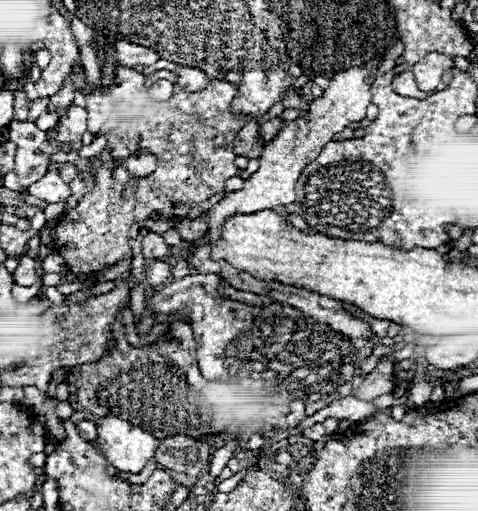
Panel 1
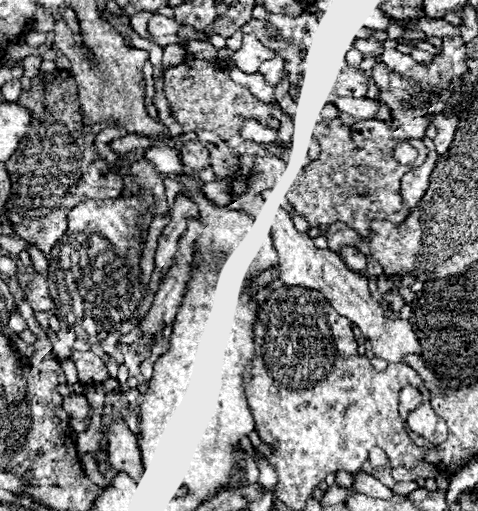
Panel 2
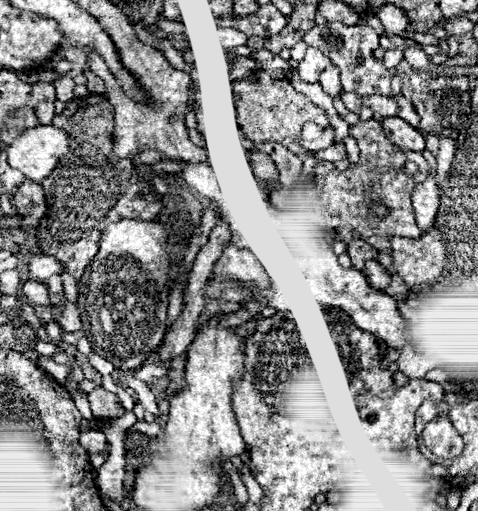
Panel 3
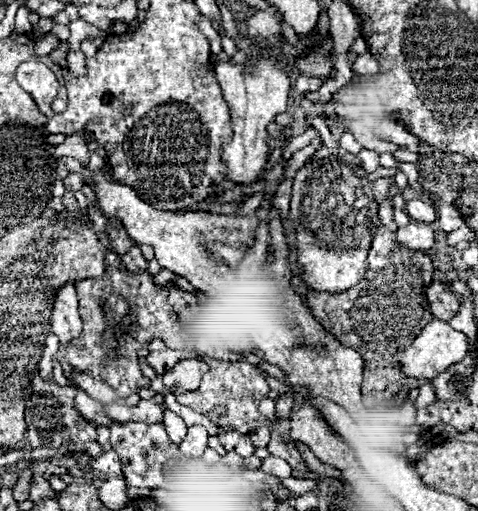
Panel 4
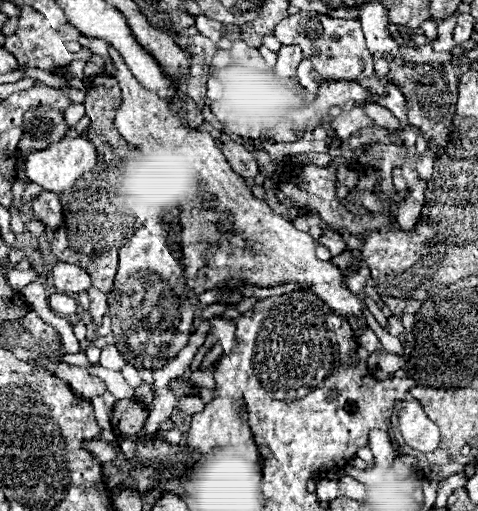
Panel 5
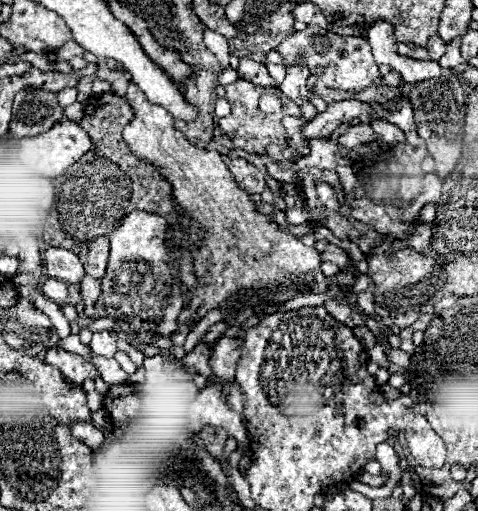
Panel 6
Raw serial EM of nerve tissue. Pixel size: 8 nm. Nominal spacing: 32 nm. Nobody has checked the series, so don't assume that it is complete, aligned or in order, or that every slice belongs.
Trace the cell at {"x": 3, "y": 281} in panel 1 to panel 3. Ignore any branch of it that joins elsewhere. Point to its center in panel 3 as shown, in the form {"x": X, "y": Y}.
{"x": 222, "y": 6}

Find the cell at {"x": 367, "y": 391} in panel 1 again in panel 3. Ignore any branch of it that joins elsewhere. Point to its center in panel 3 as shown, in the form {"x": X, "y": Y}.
{"x": 106, "y": 406}

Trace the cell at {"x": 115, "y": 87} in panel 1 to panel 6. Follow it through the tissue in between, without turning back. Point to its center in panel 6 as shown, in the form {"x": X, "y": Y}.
{"x": 387, "y": 134}

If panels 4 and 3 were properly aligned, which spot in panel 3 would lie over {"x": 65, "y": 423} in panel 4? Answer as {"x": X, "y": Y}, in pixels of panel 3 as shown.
{"x": 432, "y": 98}

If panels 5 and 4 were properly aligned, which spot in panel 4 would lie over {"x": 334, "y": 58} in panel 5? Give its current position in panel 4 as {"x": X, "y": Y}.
{"x": 149, "y": 445}

